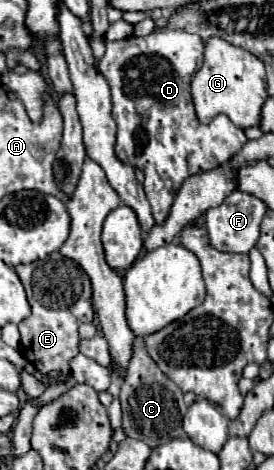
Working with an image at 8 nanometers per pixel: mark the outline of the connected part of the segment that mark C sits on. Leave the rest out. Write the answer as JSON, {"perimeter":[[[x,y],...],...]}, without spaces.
{"perimeter":[[[136,336],[132,344],[132,358],[128,362],[124,384],[120,388],[120,404],[122,404],[122,428],[126,436],[144,440],[150,448],[156,448],[160,444],[184,436],[182,430],[182,418],[186,414],[184,394],[148,356],[142,336]]]}

